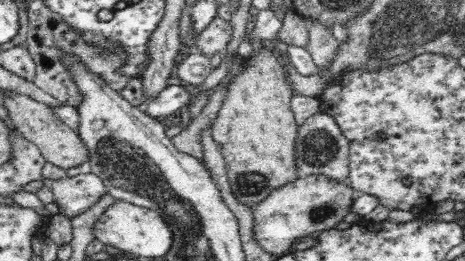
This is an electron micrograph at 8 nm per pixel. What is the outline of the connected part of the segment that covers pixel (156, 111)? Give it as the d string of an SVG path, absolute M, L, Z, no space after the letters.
M180 83L167 84L159 91L156 98L151 98L142 109L151 118L161 121L173 115L178 109L189 104L189 93L183 86L180 86Z

